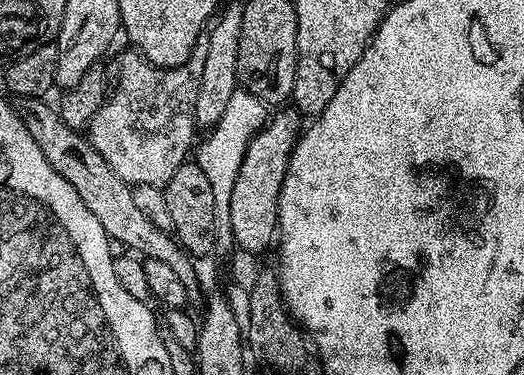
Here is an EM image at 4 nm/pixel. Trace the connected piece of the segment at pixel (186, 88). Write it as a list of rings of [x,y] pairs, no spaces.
[[[203,31],[196,39],[192,55],[175,69],[161,69],[137,51],[129,51],[120,57],[120,83],[113,86],[100,111],[90,120],[88,140],[92,147],[104,157],[109,167],[120,175],[131,187],[136,185],[156,185],[164,187],[172,175],[191,156],[195,144],[196,91],[200,91],[200,75],[204,71],[204,59],[208,55],[208,32]]]

